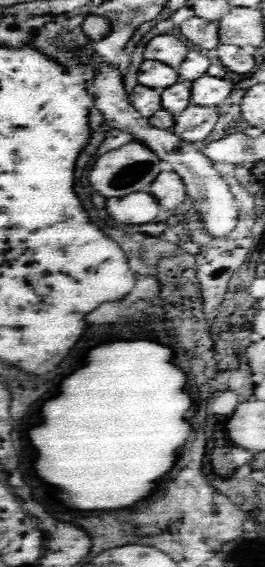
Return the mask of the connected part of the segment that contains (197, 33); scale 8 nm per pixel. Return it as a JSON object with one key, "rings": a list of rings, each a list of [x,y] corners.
{"rings":[[[191,16],[189,20],[181,22],[181,32],[189,42],[193,42],[195,46],[199,46],[207,52],[215,52],[221,46],[219,22],[209,22],[199,16]]]}

